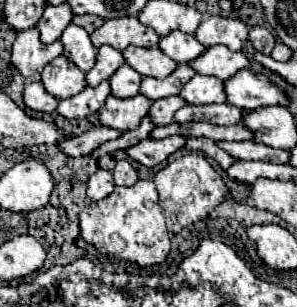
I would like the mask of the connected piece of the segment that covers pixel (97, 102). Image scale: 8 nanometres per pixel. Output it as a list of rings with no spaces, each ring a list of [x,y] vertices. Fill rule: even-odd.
[[[103,81],[97,87],[85,87],[81,93],[59,101],[55,113],[67,117],[67,119],[85,119],[93,113],[97,113],[97,109],[101,109],[101,105],[105,103],[105,99],[109,97],[111,89],[109,83]]]

